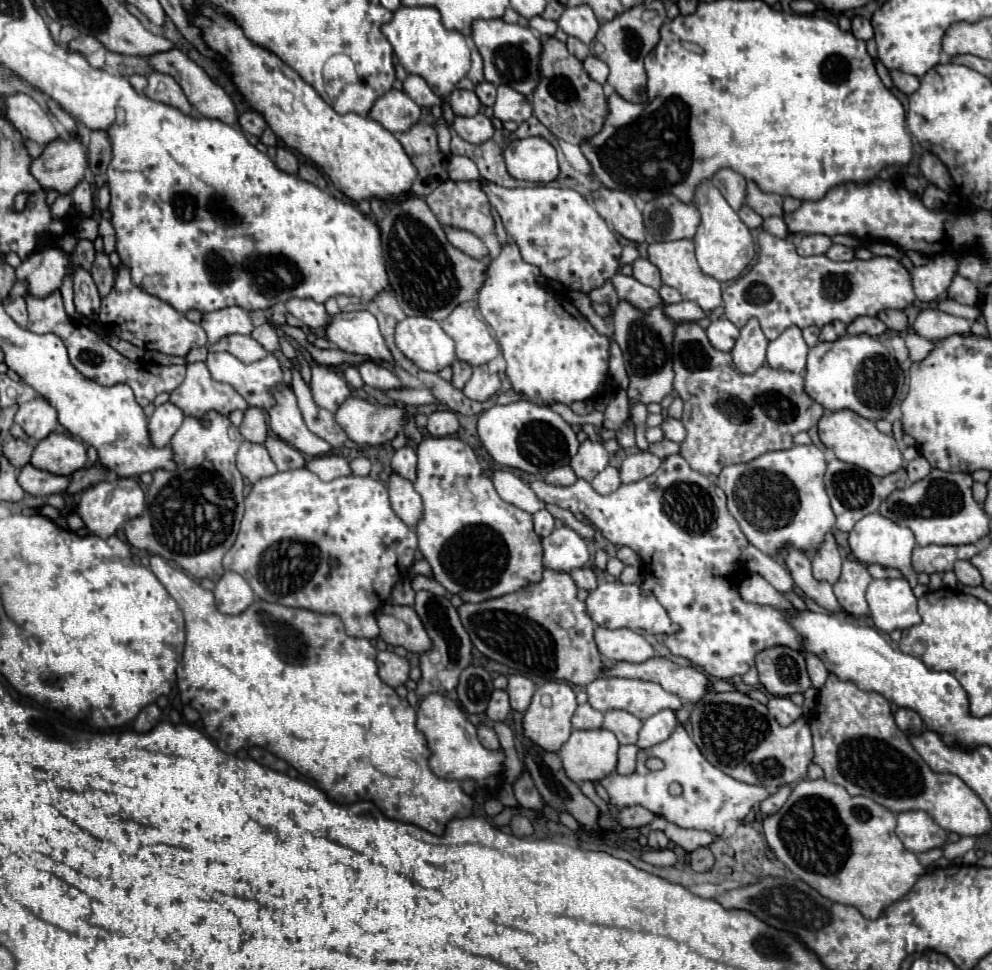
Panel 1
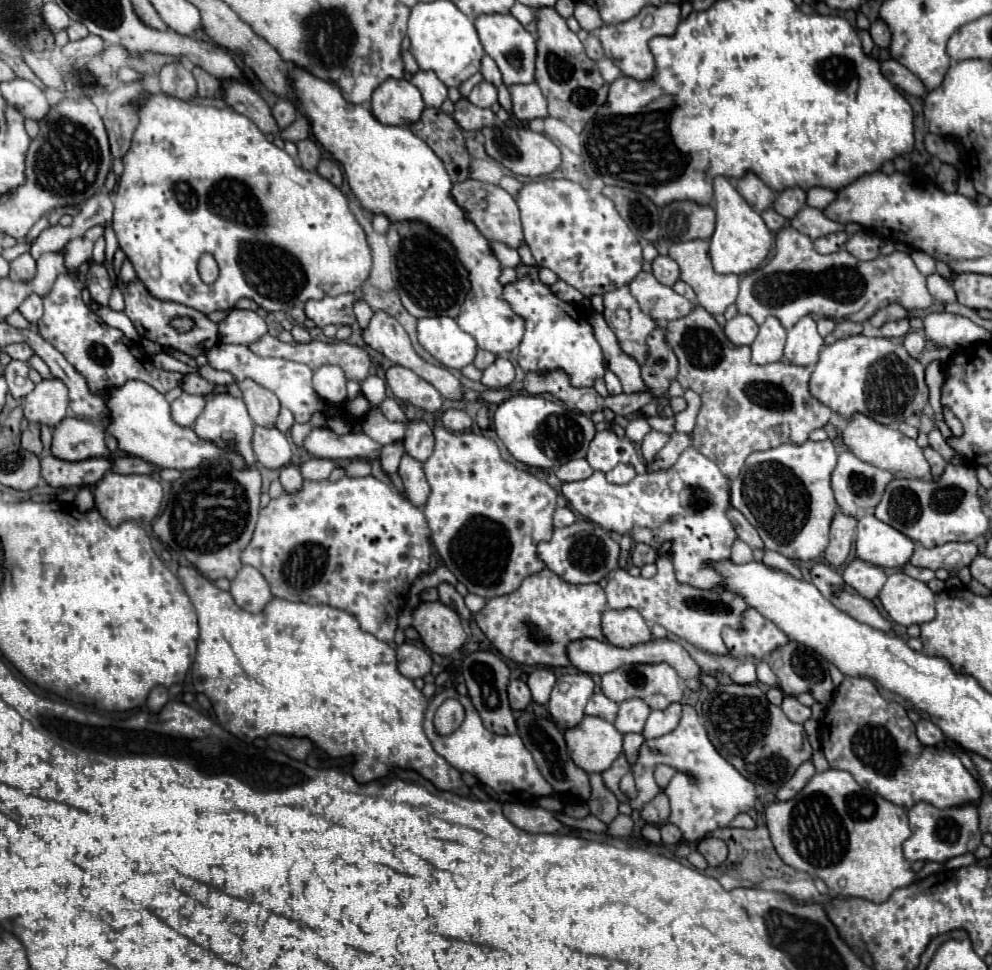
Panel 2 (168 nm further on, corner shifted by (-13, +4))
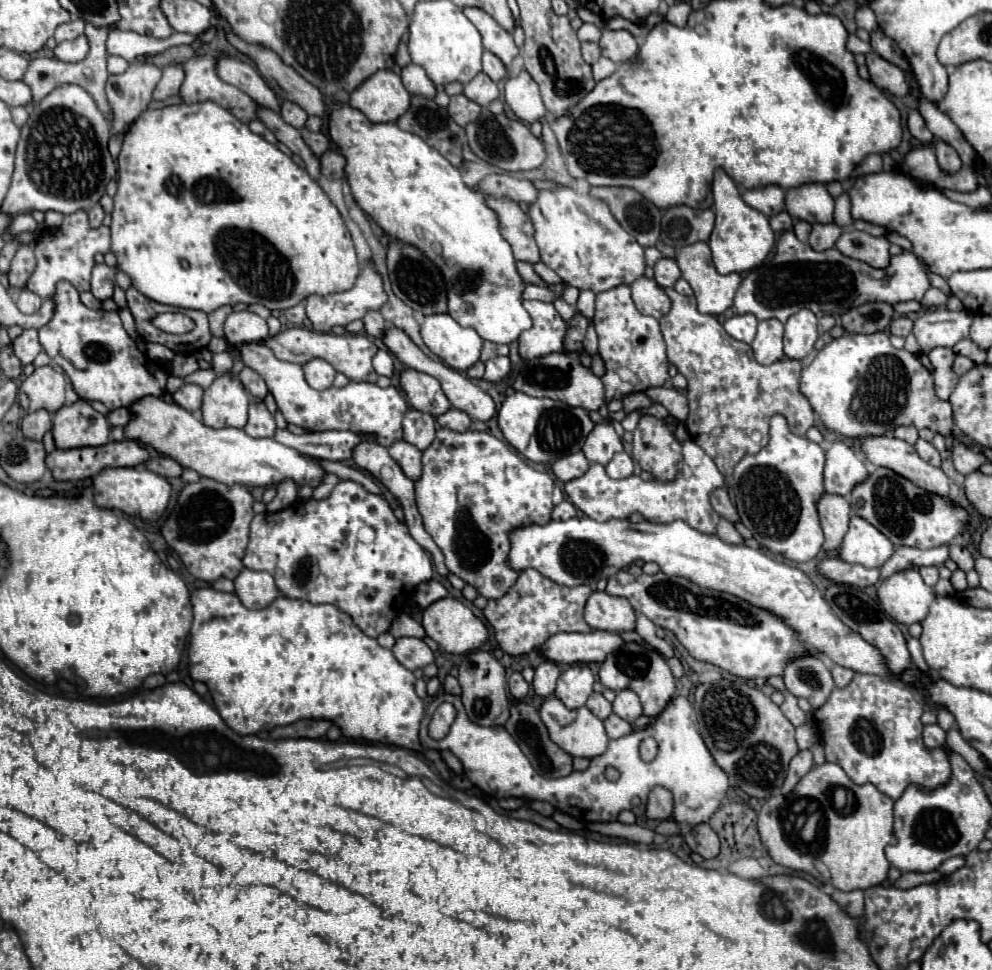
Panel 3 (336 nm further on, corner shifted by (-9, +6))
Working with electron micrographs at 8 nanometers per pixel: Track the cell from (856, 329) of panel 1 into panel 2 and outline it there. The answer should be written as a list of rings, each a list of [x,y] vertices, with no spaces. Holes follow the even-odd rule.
[[[899,320],[899,322],[887,322],[883,328],[881,328],[881,334],[885,336],[885,338],[901,338],[901,336],[905,336],[907,332],[909,332],[909,320]]]

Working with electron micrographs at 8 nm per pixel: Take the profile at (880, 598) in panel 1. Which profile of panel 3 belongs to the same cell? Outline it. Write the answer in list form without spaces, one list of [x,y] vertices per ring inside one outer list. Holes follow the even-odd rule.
[[[909,568],[881,580],[877,596],[883,610],[895,622],[909,626],[927,616],[929,606],[935,600],[935,590],[923,582],[915,568]]]

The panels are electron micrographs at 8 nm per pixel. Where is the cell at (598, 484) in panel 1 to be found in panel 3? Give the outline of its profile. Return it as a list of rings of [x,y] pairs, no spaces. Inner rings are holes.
[[[619,452],[617,456],[613,456],[613,460],[605,466],[607,474],[611,478],[627,478],[633,474],[633,458],[627,452]]]

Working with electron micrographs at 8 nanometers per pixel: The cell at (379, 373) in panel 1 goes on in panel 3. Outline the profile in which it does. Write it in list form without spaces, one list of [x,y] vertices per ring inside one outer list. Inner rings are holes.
[[[403,370],[399,374],[399,388],[407,394],[411,408],[419,412],[427,412],[437,418],[451,408],[451,402],[443,394],[439,382],[433,376],[423,374],[419,370]]]

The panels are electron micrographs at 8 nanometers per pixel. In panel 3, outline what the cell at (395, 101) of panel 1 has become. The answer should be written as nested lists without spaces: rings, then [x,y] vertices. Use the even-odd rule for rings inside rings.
[[[391,70],[375,72],[351,94],[351,106],[371,122],[397,122],[409,110],[409,100],[401,76]]]

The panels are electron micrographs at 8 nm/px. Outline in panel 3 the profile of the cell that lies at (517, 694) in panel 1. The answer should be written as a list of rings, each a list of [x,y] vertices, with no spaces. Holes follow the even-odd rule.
[[[545,660],[541,662],[537,668],[535,668],[535,678],[531,683],[533,690],[537,696],[541,698],[547,698],[553,694],[555,690],[555,684],[557,684],[557,678],[561,674],[561,668],[551,662],[551,660]]]

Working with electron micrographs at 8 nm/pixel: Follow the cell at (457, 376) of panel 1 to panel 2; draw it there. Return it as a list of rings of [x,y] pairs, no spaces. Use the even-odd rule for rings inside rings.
[[[479,350],[477,356],[475,356],[475,362],[473,362],[473,364],[475,364],[479,370],[485,370],[489,364],[495,362],[495,358],[497,358],[497,356],[491,354],[491,352],[487,352],[487,350]]]

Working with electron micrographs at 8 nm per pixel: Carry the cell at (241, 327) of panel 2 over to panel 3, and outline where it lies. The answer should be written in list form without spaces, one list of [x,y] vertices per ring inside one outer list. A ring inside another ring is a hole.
[[[249,310],[231,312],[225,320],[225,338],[233,346],[245,342],[263,342],[267,336],[267,322]]]

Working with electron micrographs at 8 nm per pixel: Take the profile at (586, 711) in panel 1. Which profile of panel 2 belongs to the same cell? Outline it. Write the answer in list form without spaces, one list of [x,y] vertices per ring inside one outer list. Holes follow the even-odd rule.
[[[593,694],[593,696],[589,698],[589,702],[587,702],[585,714],[589,714],[589,716],[599,716],[599,718],[603,718],[603,720],[607,720],[607,722],[613,722],[613,720],[617,718],[617,710],[619,710],[617,702],[609,700],[605,694]]]

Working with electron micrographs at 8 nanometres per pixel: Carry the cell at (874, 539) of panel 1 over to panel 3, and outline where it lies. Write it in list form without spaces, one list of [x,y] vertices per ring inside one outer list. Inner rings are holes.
[[[853,516],[841,544],[839,558],[867,568],[881,568],[881,564],[885,564],[893,552],[893,542],[883,532],[873,528],[873,524],[869,524],[865,518]]]

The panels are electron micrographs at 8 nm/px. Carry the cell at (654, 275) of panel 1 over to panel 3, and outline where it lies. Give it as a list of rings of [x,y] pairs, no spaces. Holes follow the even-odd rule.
[[[661,258],[655,264],[653,270],[655,270],[655,282],[659,286],[663,286],[663,288],[671,288],[679,280],[679,276],[681,276],[681,270],[679,270],[677,262],[671,260],[671,258]]]

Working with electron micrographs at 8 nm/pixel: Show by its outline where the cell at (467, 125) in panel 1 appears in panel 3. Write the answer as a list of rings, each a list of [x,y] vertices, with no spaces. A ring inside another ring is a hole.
[[[457,94],[457,96],[451,96],[451,104],[449,104],[447,112],[457,124],[467,126],[469,122],[477,120],[477,116],[481,114],[481,106],[473,100],[469,100],[465,94]]]

